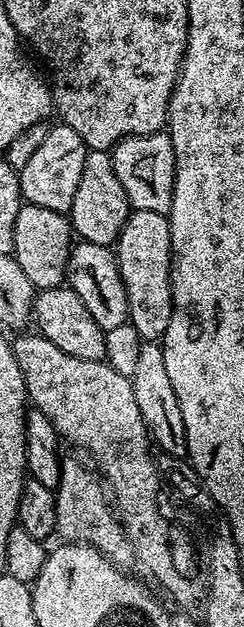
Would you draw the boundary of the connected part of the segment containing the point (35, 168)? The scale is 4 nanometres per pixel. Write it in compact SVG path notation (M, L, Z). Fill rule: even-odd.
M63 124L48 126L46 140L38 144L33 158L26 168L18 171L20 175L20 196L29 206L50 208L50 212L67 215L74 204L74 192L78 192L78 180L82 180L82 168L86 164L89 148L74 132L74 128Z

